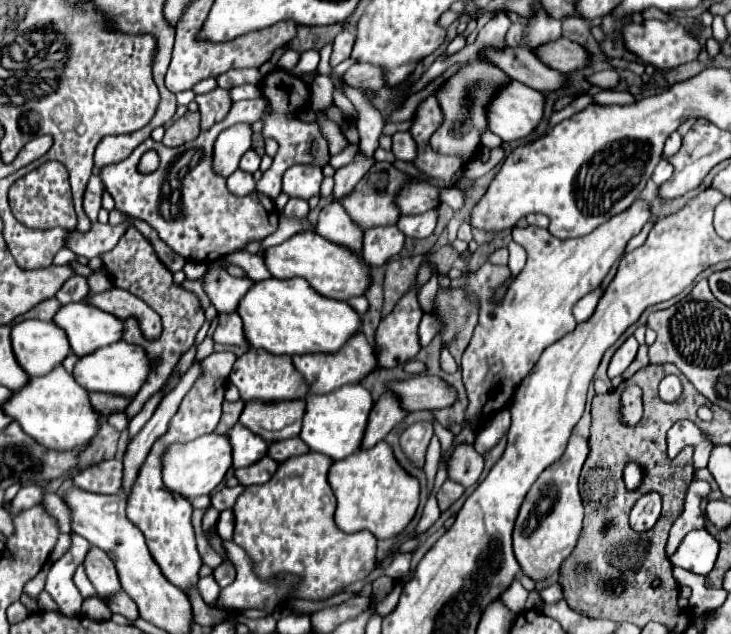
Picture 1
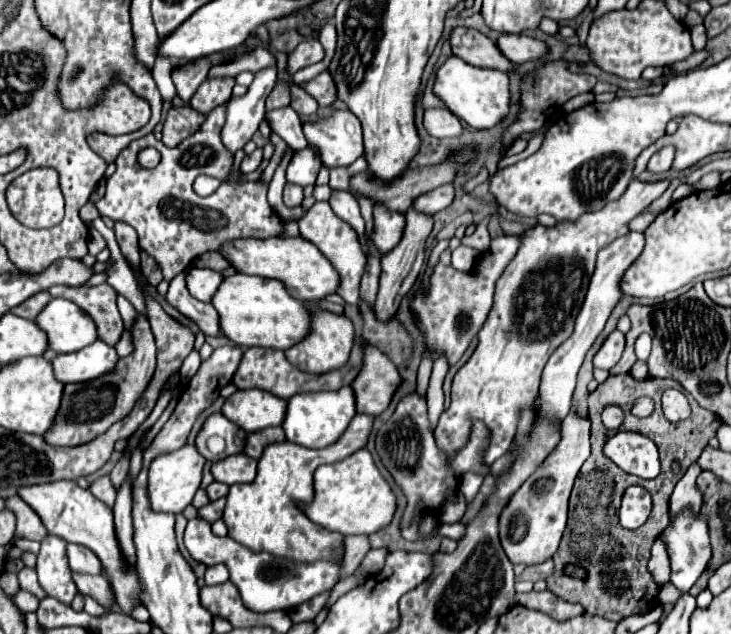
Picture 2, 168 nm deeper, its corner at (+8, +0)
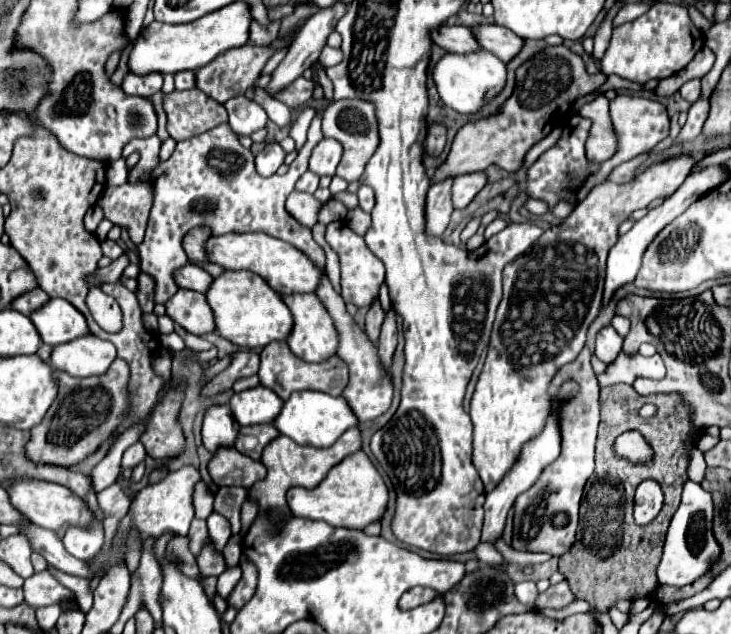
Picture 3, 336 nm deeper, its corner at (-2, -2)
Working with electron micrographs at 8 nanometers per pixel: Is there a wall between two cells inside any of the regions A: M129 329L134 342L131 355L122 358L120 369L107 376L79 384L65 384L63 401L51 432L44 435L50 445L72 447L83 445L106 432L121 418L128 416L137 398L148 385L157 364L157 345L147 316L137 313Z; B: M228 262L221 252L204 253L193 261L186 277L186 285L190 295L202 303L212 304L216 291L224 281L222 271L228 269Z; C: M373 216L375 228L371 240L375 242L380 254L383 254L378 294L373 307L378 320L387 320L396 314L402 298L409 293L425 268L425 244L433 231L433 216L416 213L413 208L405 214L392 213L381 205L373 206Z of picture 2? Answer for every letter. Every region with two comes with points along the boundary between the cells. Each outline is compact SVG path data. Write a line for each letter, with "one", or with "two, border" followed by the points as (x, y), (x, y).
A: one
B: two, border (192, 265), (208, 266), (220, 273)
C: two, border (405, 214), (405, 225), (399, 241), (383, 255)

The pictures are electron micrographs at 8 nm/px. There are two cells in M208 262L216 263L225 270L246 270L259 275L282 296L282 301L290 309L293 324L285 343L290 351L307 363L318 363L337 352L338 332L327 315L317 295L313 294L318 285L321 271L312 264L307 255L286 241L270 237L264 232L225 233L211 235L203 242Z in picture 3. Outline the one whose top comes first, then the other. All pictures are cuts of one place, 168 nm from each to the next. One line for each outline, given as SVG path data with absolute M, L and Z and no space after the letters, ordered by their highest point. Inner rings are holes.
M264 232L211 235L203 242L203 250L205 250L208 262L216 263L225 270L246 270L255 273L281 296L293 293L313 293L321 276L321 271L312 264L310 259L307 259L307 255L302 251Z
M293 293L282 295L282 301L290 309L293 318L290 335L285 340L290 351L307 363L318 363L335 355L338 345L338 332L335 332L334 323L331 322L331 317L327 315L326 308L323 307L320 299L317 299L317 295Z

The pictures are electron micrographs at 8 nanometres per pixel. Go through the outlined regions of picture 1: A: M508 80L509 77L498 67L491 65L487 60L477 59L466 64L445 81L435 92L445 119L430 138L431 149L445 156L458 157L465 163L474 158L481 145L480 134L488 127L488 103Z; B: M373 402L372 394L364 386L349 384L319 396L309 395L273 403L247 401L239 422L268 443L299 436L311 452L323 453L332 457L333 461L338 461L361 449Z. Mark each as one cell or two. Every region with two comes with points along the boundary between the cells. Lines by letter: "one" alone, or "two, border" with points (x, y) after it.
A: one
B: two, border (305, 398), (302, 417), (299, 435)

